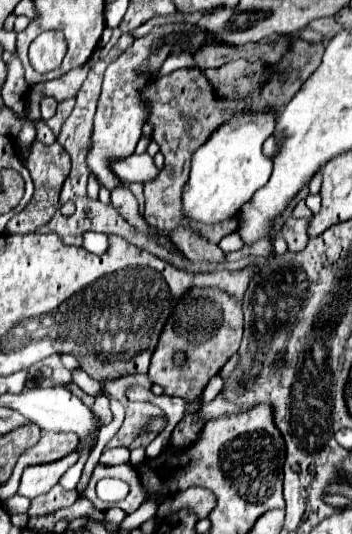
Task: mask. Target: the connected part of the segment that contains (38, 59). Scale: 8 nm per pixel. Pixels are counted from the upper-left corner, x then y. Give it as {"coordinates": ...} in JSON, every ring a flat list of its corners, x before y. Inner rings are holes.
{"coordinates":[[50,30,37,36,31,43,29,60,32,65,35,65,33,68,36,71,46,73,60,66,64,54,66,54,64,34,60,34,58,30]]}

